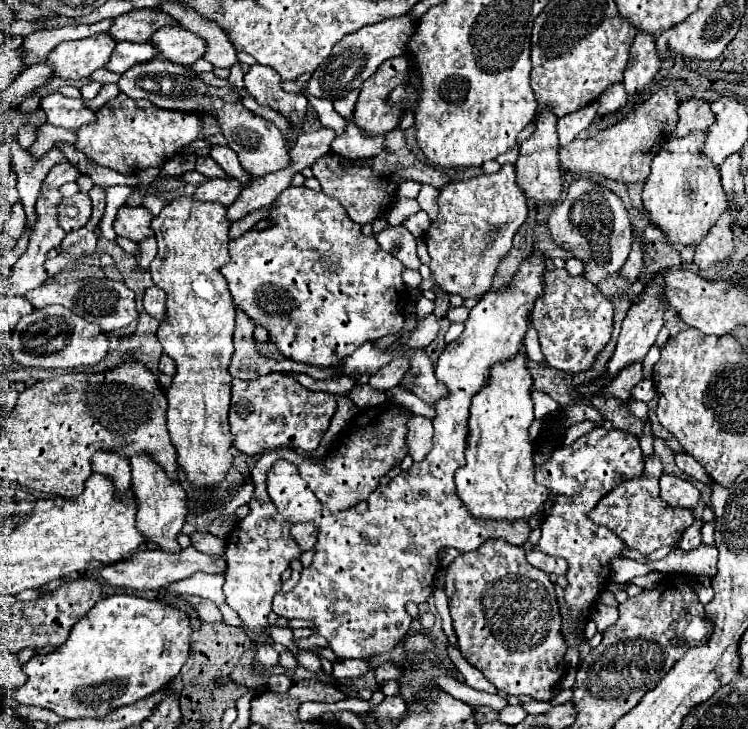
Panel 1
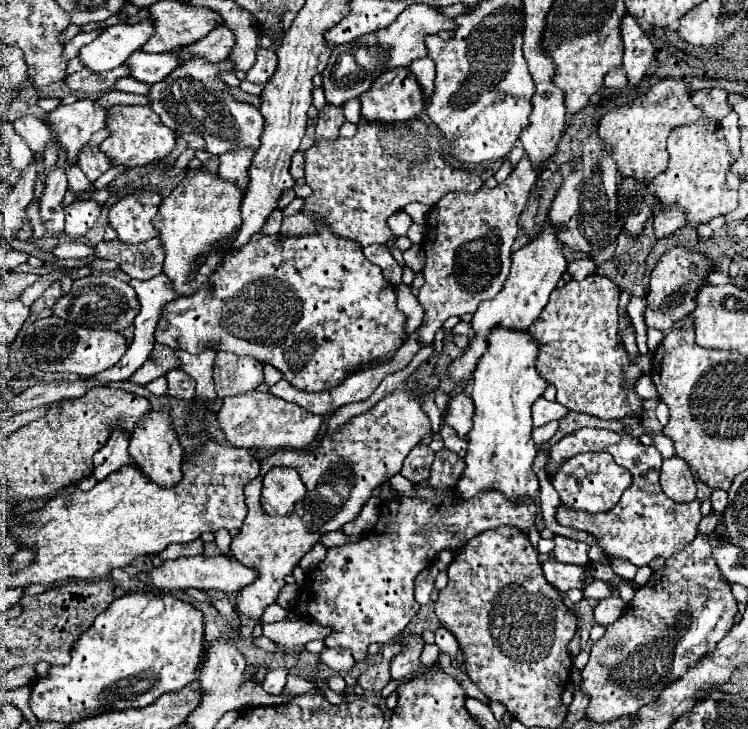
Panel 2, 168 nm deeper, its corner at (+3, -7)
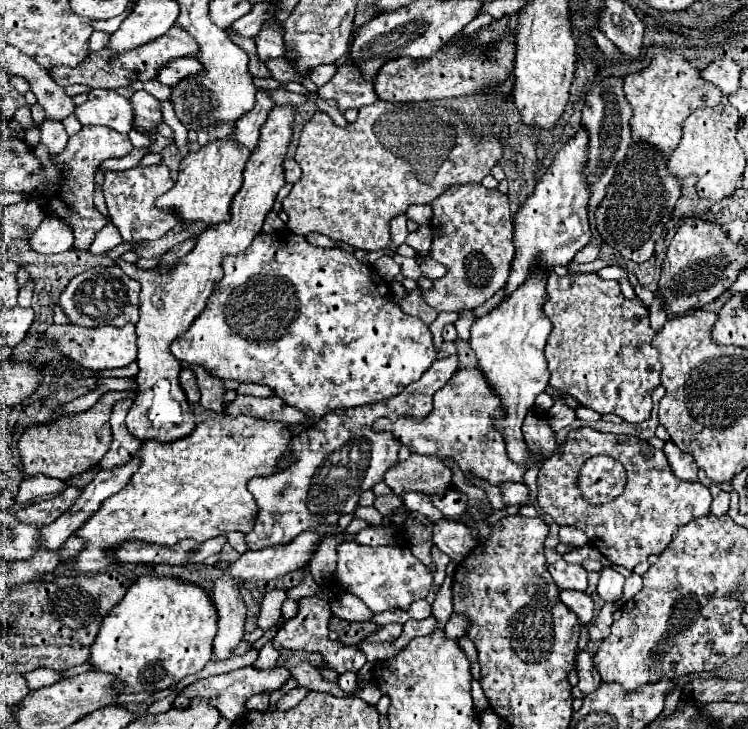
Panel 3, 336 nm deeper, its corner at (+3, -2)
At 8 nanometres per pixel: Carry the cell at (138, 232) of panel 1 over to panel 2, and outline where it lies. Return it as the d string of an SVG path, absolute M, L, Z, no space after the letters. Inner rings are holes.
M142 190L138 194L130 194L122 200L118 200L116 204L110 206L110 226L116 230L118 234L118 240L126 242L126 244L140 244L140 242L146 242L150 238L156 238L158 236L158 230L152 226L152 218L156 216L156 210L158 210L158 204L160 204L160 194L156 190Z

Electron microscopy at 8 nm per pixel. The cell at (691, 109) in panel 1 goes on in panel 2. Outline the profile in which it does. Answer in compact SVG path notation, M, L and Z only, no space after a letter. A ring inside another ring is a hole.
M714 88L714 90L698 90L692 96L694 106L702 108L704 118L714 118L718 122L722 118L726 118L726 114L732 112L732 108L728 106L726 98L728 98L728 92L726 90L718 90L718 88Z

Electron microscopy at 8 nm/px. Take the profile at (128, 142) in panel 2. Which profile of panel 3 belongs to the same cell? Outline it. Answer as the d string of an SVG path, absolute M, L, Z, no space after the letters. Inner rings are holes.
M136 91L130 97L130 103L134 107L134 127L142 127L144 131L156 131L156 125L162 123L160 113L160 101L154 99L146 91Z

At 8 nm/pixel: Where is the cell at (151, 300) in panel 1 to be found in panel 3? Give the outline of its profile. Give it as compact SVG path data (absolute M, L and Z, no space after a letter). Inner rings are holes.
M290 231L282 233L258 233L258 237L252 241L252 245L234 257L226 257L222 267L226 269L222 281L216 285L214 293L210 295L210 301L206 303L206 309L196 317L192 327L178 337L172 343L172 355L178 361L184 361L188 365L200 365L210 375L218 379L234 379L240 383L260 383L268 385L280 399L284 399L288 405L294 405L300 409L306 417L322 417L328 411L340 409L340 407L362 407L372 405L380 401L388 401L390 397L398 395L406 385L418 381L434 363L436 349L432 343L432 333L426 323L422 323L418 317L410 317L400 311L400 307L392 301L392 295L388 297L388 283L368 265L362 265L352 253L342 249L322 249L310 245L302 235L294 235Z

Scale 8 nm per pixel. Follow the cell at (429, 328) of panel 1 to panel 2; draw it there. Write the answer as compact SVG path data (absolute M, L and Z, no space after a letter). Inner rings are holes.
M524 156L518 162L518 166L510 172L510 176L496 188L482 186L472 194L450 192L438 204L432 206L426 220L426 240L424 240L426 266L422 274L426 282L418 294L418 302L424 306L424 320L422 326L418 328L418 342L422 344L422 348L434 342L434 334L442 328L442 324L450 316L462 316L466 312L474 314L480 302L494 298L504 288L504 282L510 272L510 246L518 234L518 218L528 204L530 190L536 184L536 180L538 176L530 166L530 160Z

